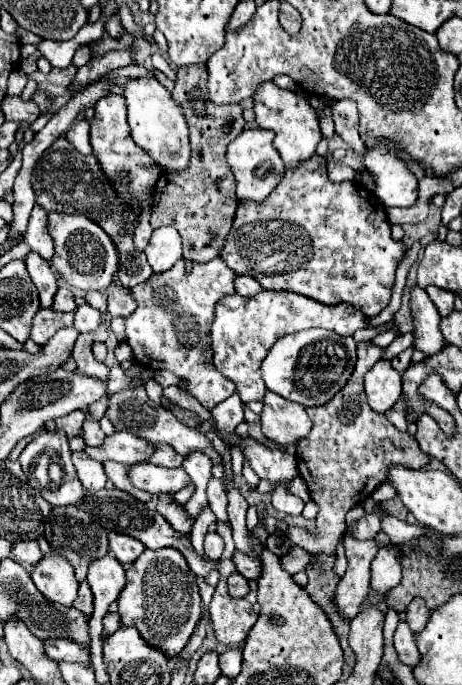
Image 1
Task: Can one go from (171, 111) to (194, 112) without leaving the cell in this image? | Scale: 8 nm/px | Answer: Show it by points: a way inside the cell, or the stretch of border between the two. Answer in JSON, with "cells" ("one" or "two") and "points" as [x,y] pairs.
{"cells":"two","points":[[162,171],[187,171],[187,168],[190,168],[192,158],[190,130],[185,120],[183,109],[173,98],[172,92]]}

